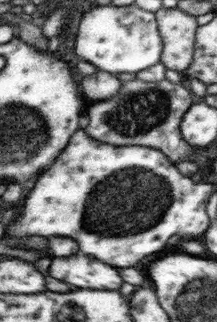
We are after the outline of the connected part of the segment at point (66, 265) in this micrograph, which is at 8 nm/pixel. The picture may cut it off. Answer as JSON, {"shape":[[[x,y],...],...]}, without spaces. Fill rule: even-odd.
{"shape":[[[87,256],[53,258],[51,266],[47,268],[47,274],[75,288],[89,290],[117,290],[121,284],[121,278],[115,268]]]}

